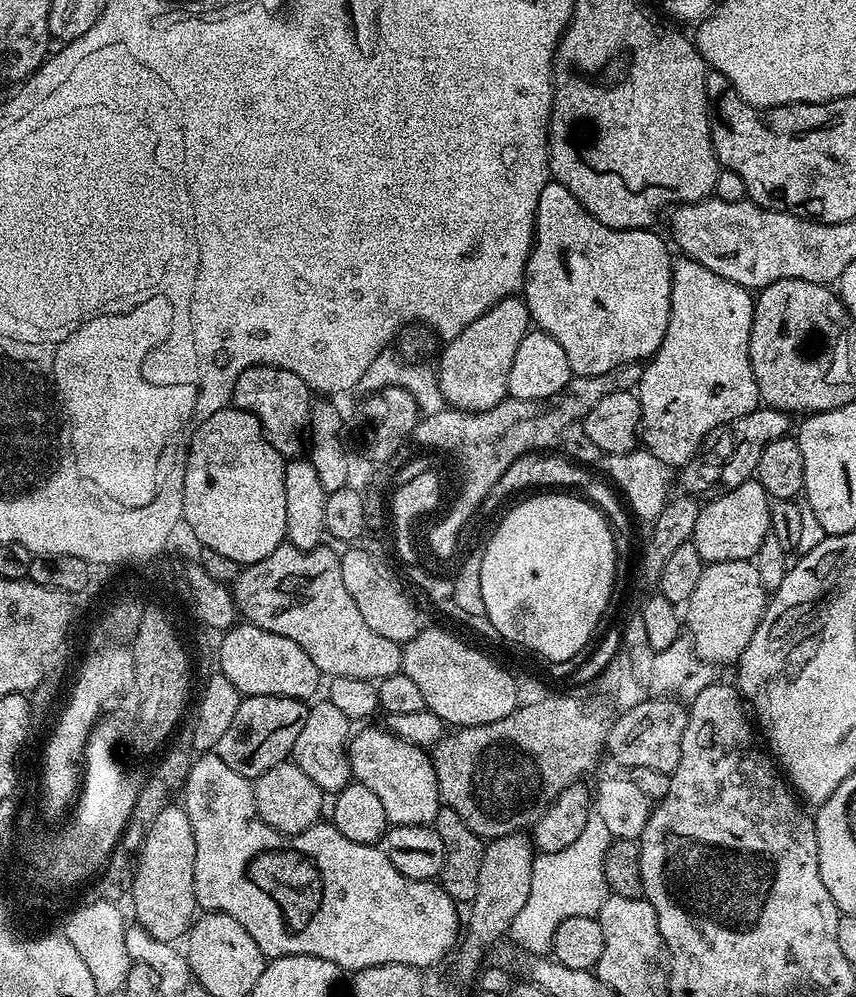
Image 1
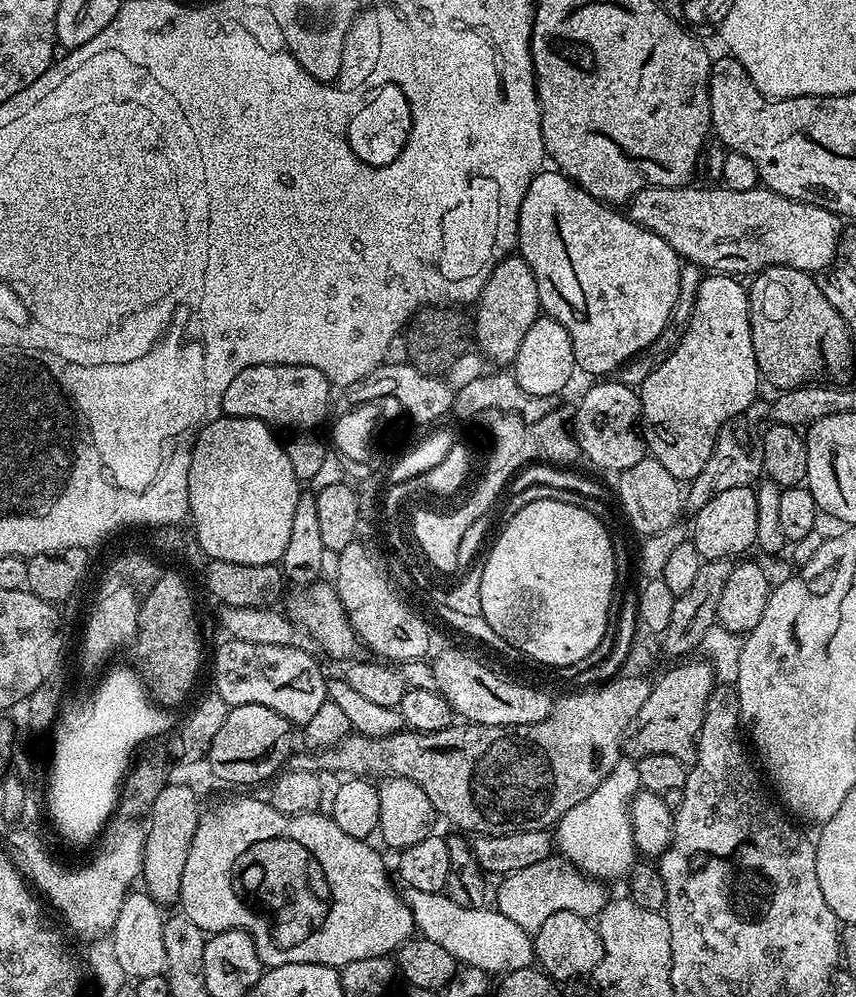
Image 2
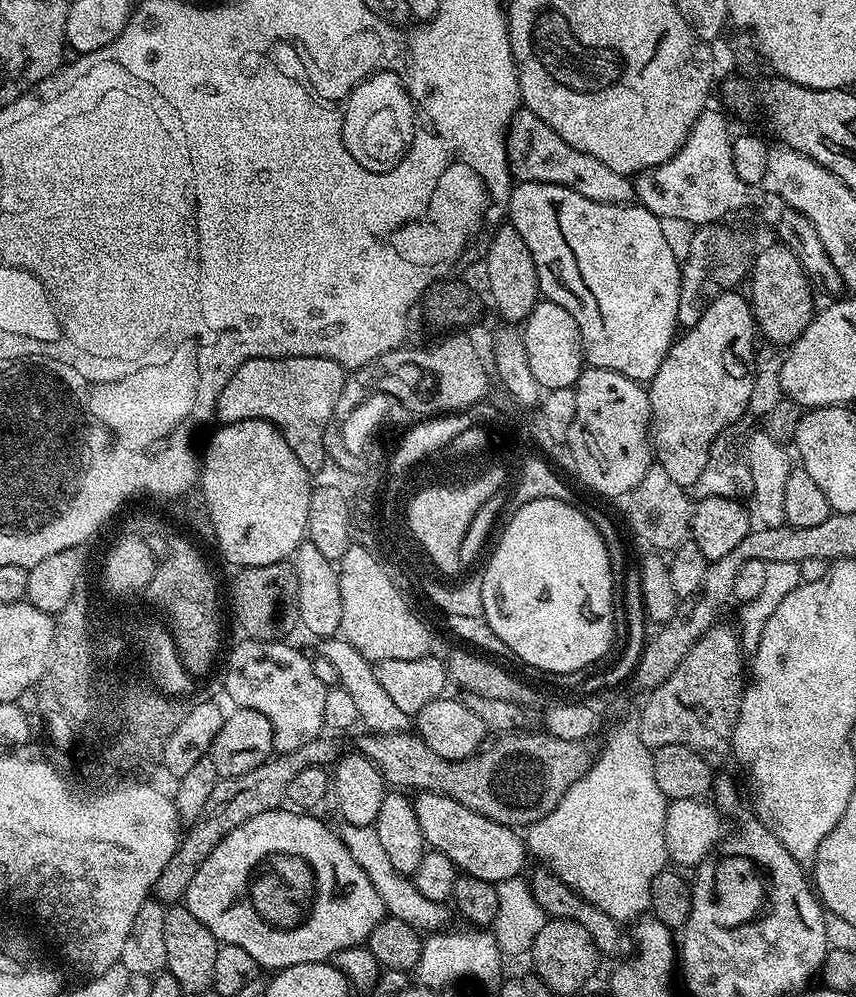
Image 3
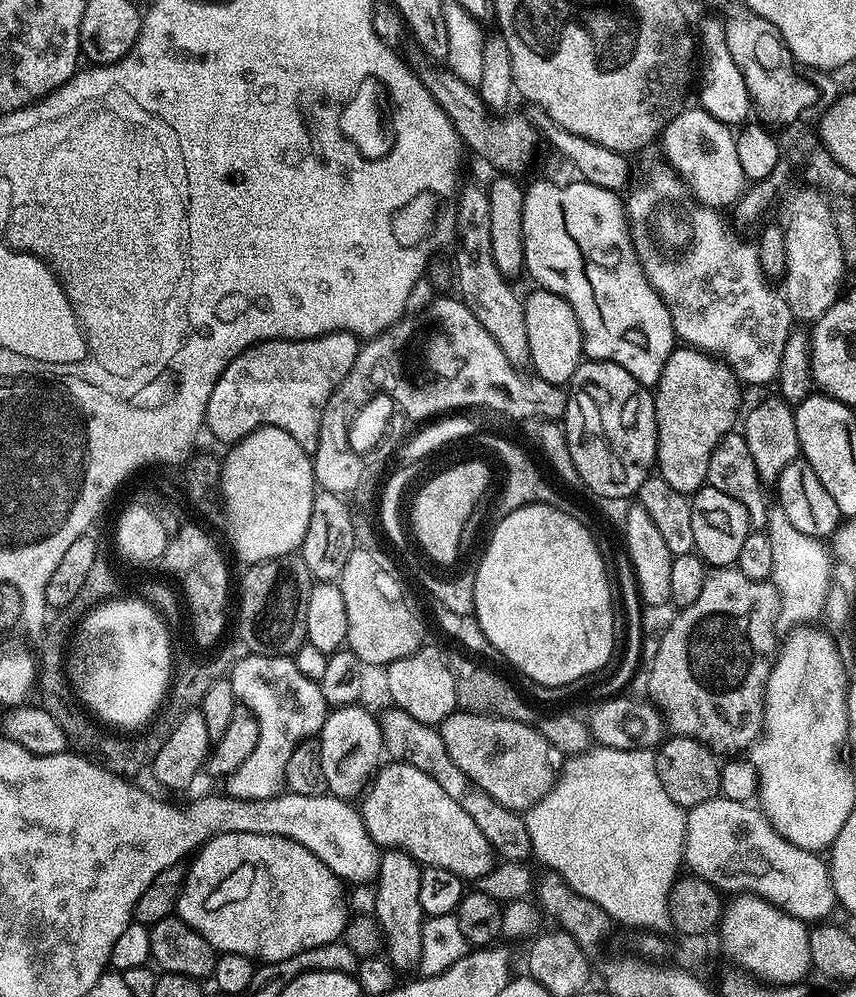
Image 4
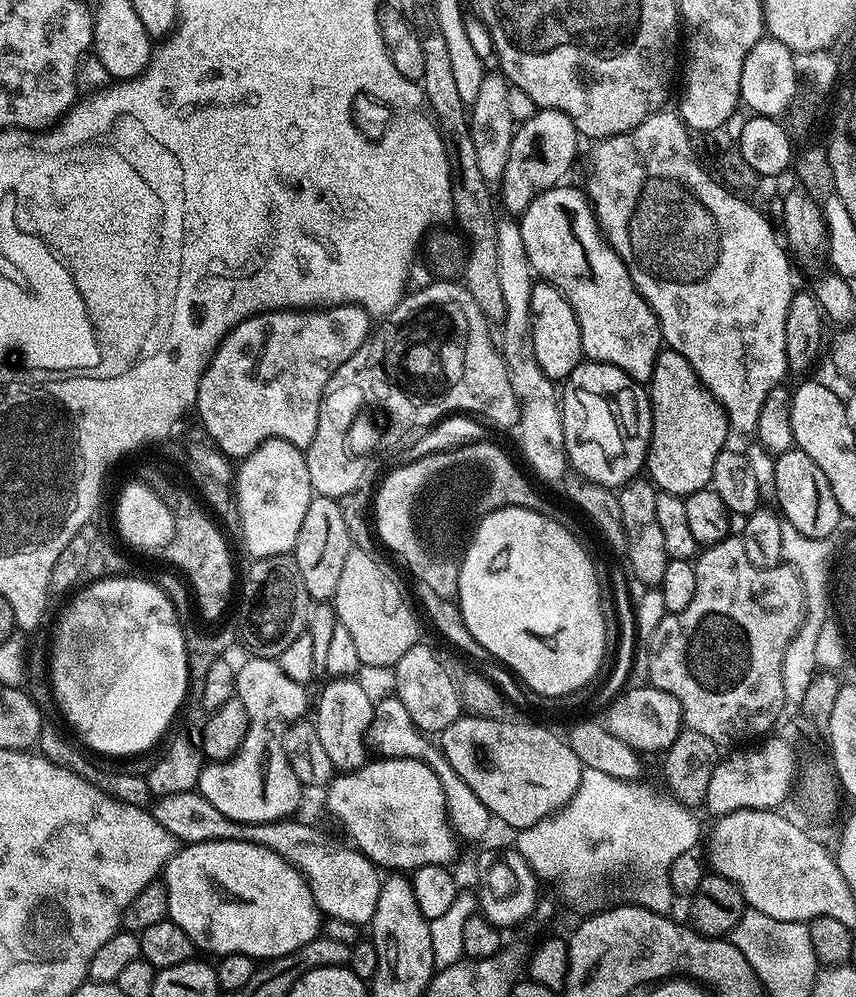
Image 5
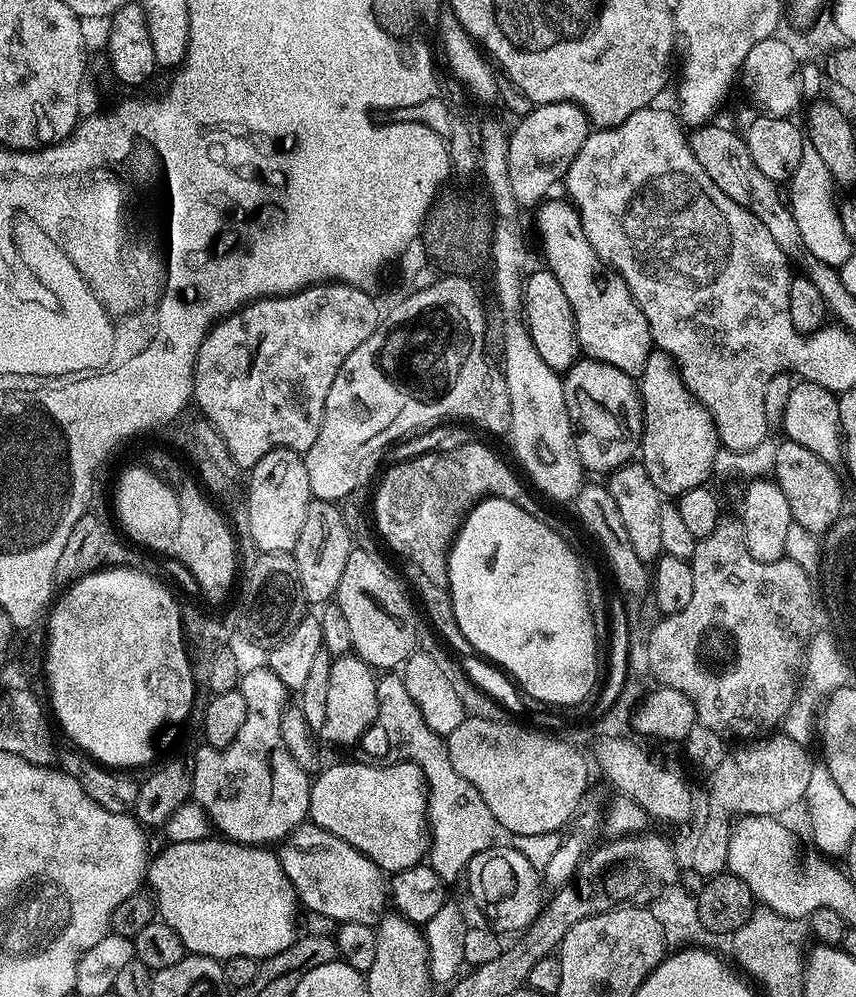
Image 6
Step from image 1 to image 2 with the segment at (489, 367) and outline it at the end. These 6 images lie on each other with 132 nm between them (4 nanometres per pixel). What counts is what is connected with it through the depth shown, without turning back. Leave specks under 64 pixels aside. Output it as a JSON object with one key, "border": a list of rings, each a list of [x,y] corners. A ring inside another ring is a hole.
{"border":[[[518,254],[497,260],[475,308],[475,343],[476,340],[480,343],[481,350],[496,366],[511,365],[518,354],[518,346],[522,346],[522,338],[526,338],[526,330],[530,330],[530,326],[534,326],[534,322],[542,314],[534,270],[530,270],[530,266]]]}

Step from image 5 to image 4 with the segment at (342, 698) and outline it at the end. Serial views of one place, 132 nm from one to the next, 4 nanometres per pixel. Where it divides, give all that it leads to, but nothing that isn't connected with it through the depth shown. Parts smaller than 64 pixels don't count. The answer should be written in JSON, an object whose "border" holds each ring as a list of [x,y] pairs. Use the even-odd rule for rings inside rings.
{"border":[[[364,706],[332,708],[324,719],[318,739],[328,792],[349,802],[363,797],[381,767],[380,756],[385,755],[379,719],[375,715],[371,716]]]}

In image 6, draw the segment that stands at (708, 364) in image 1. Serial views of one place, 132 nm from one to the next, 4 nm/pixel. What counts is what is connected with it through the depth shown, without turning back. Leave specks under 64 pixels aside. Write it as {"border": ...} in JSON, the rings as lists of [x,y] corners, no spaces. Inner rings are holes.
{"border":[[[653,350],[638,377],[638,387],[644,423],[638,460],[650,474],[650,482],[664,498],[679,498],[686,490],[705,487],[713,479],[714,458],[722,445],[706,406],[684,384],[675,358]]]}

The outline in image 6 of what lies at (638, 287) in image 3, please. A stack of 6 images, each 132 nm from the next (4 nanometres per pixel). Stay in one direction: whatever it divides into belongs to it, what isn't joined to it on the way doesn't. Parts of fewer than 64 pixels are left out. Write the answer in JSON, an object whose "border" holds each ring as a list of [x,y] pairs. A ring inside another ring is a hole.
{"border":[[[548,198],[539,205],[547,271],[558,278],[576,319],[576,337],[587,359],[618,366],[627,376],[638,378],[646,358],[654,350],[650,326],[626,282],[598,258],[590,238],[582,230],[580,216],[567,199]]]}

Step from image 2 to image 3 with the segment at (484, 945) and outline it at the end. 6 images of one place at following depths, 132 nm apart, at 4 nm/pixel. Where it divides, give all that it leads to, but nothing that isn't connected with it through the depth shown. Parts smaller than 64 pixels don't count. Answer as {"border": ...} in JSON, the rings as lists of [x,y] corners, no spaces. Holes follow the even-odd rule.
{"border":[[[344,824],[341,829],[339,829],[338,835],[343,840],[346,850],[350,852],[350,858],[354,858],[354,862],[358,862],[358,866],[362,868],[366,878],[370,878],[370,886],[374,886],[374,890],[378,890],[378,898],[382,898],[385,913],[389,917],[409,923],[421,934],[437,933],[449,927],[449,905],[430,902],[426,898],[422,898],[422,894],[418,894],[416,885],[412,883],[411,879],[400,876],[394,870],[394,866],[390,866],[384,848],[378,842],[375,827],[367,828],[366,826]]]}

